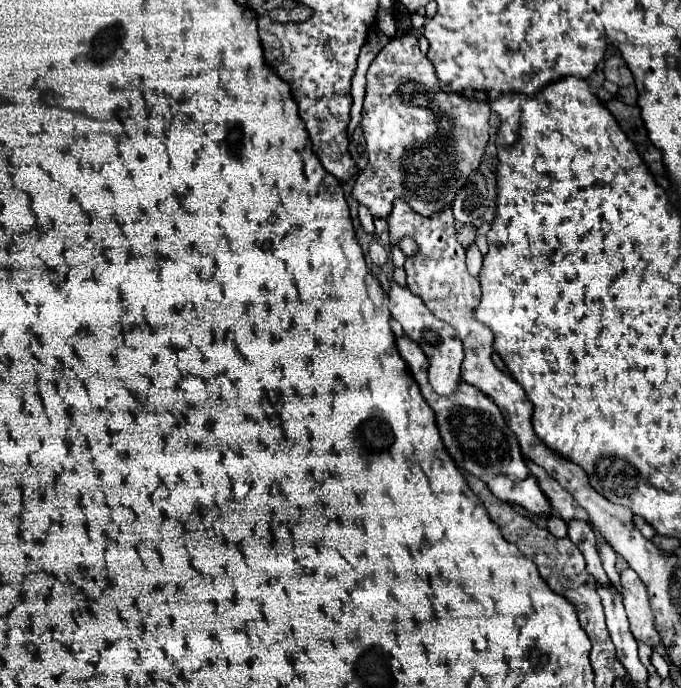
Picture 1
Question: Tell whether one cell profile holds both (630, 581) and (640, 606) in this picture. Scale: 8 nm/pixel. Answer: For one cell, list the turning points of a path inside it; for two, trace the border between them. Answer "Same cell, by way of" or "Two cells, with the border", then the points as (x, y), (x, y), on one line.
Same cell, by way of (641, 601)

